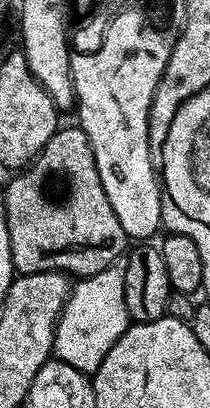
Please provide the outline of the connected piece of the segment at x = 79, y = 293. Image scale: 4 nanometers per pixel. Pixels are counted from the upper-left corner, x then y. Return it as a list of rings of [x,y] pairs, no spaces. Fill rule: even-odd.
[[[118,260],[112,262],[107,268],[103,268],[103,272],[95,272],[89,278],[80,279],[70,289],[69,296],[65,300],[65,307],[61,310],[61,319],[57,322],[53,354],[80,373],[91,376],[97,371],[99,364],[103,364],[103,356],[111,352],[119,336],[123,336],[123,332],[128,330],[130,325],[131,319],[125,303],[125,263]]]

